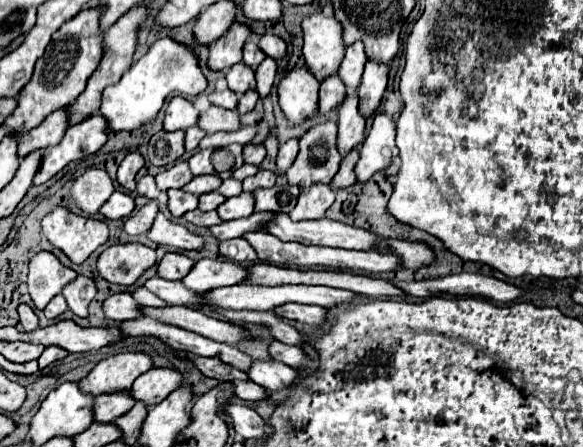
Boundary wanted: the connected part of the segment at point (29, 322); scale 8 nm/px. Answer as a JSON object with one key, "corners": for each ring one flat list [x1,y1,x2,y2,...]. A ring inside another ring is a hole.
{"corners":[[21,303,21,305,17,307,17,311,19,311,21,325,25,327,25,331,33,331,33,329,37,329,37,315,35,315,35,311,33,311,27,303]]}

